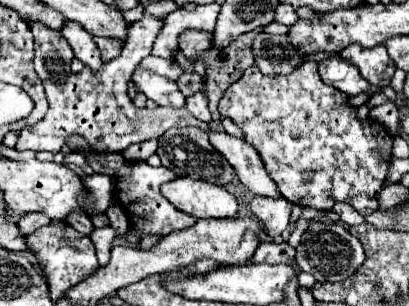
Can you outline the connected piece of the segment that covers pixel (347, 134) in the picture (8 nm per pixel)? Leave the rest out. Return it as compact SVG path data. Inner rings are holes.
M314 61L299 65L289 75L263 75L257 65L251 65L243 77L227 89L225 97L219 101L219 113L241 127L245 141L257 149L267 173L277 183L281 195L287 201L319 211L329 211L335 201L345 201L357 213L367 217L379 209L377 195L387 179L387 169L391 163L391 139L383 125L373 123L373 119L359 119L355 109L343 104L345 101L341 99L342 96L347 95L323 83L318 64ZM388 136L389 145L383 145ZM305 171L313 171L313 179L305 181Z

